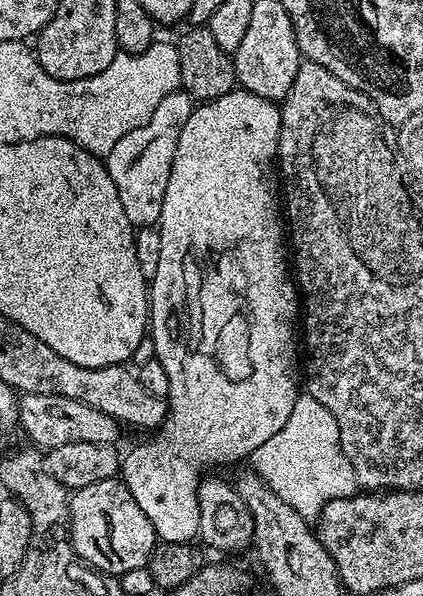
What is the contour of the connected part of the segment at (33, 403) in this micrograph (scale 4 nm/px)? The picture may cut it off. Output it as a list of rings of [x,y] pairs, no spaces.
[[[25,394],[19,399],[19,427],[22,426],[27,436],[37,447],[51,450],[60,444],[91,442],[100,444],[117,443],[120,423],[112,416],[84,404],[80,400],[72,400],[62,395]]]

